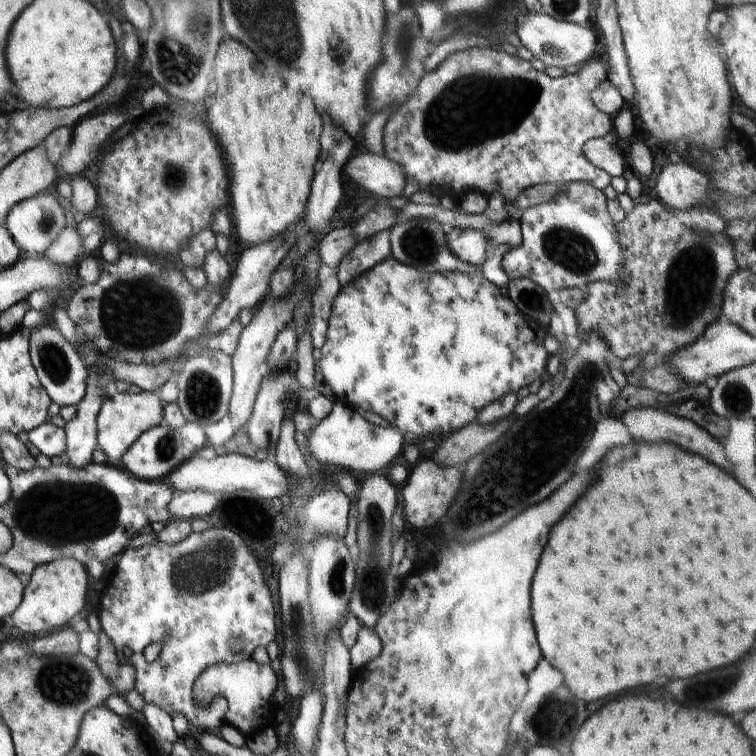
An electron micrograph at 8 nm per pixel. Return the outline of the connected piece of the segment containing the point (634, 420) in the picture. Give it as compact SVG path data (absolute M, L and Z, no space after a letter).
M642 408L642 410L630 410L622 416L622 422L626 424L626 428L632 432L632 436L636 438L644 438L646 442L674 442L676 446L688 450L690 454L700 454L702 458L708 458L708 462L720 466L724 472L732 474L734 476L734 468L730 464L730 460L726 458L724 454L724 448L718 440L714 440L708 432L700 430L698 426L694 426L692 422L688 420L680 420L676 416L670 416L670 414L664 414L660 410L650 410L650 408Z

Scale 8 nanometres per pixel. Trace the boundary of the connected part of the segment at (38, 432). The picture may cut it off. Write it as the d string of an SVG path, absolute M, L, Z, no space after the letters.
M45 421L38 428L28 432L28 440L49 459L52 456L65 458L67 438L64 427Z

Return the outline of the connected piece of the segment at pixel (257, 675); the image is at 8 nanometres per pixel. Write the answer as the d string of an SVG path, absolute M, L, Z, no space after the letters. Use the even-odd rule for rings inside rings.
M252 659L243 660L238 664L218 663L210 665L200 678L194 682L194 702L198 708L208 708L216 696L226 698L228 710L226 710L227 723L240 730L248 736L260 726L271 726L274 721L274 714L281 710L283 706L276 707L272 702L274 690L278 686L276 672L270 663L262 666L256 664Z

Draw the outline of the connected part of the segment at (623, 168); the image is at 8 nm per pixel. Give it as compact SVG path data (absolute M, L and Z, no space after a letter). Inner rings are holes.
M611 137L587 140L584 144L584 154L590 164L597 165L600 170L604 170L611 177L629 175L627 155L624 155L617 142Z

